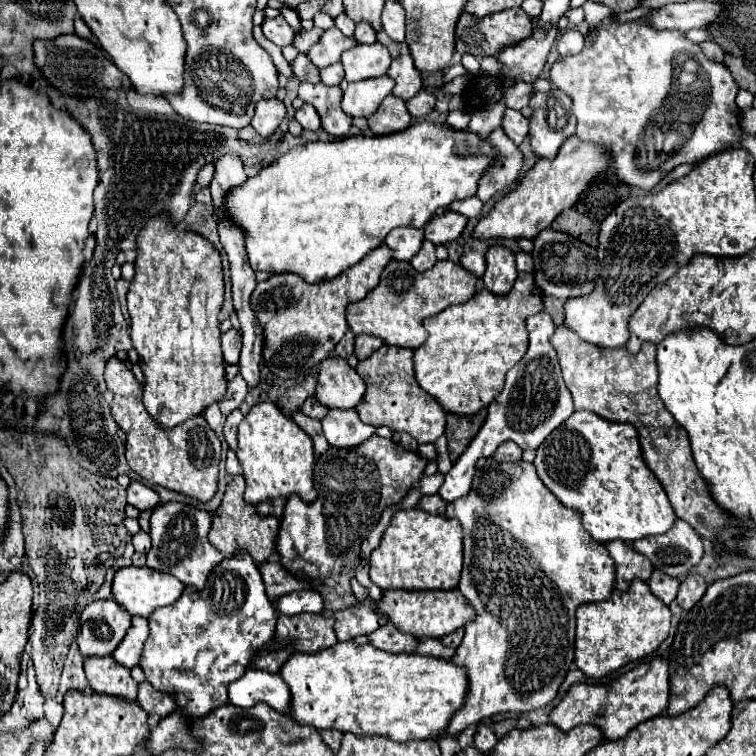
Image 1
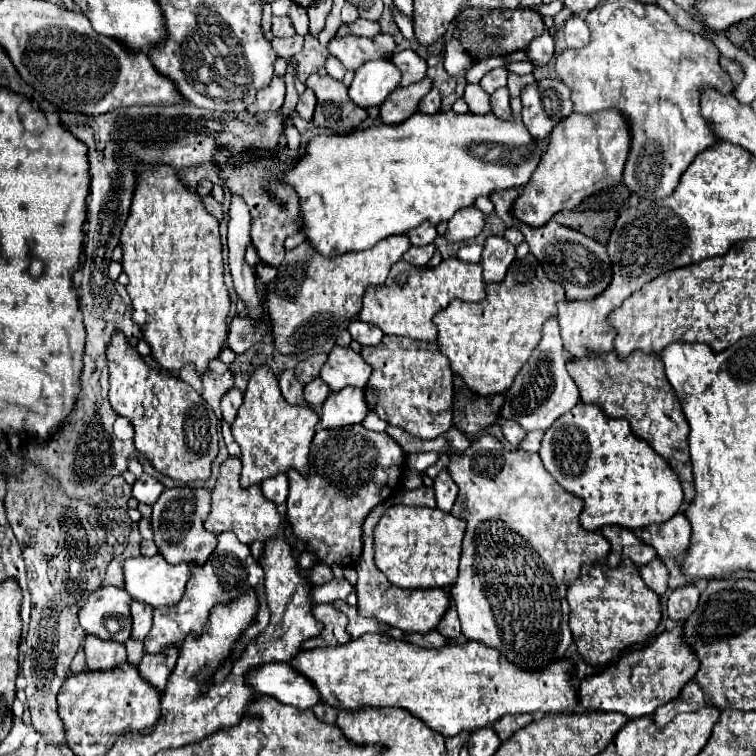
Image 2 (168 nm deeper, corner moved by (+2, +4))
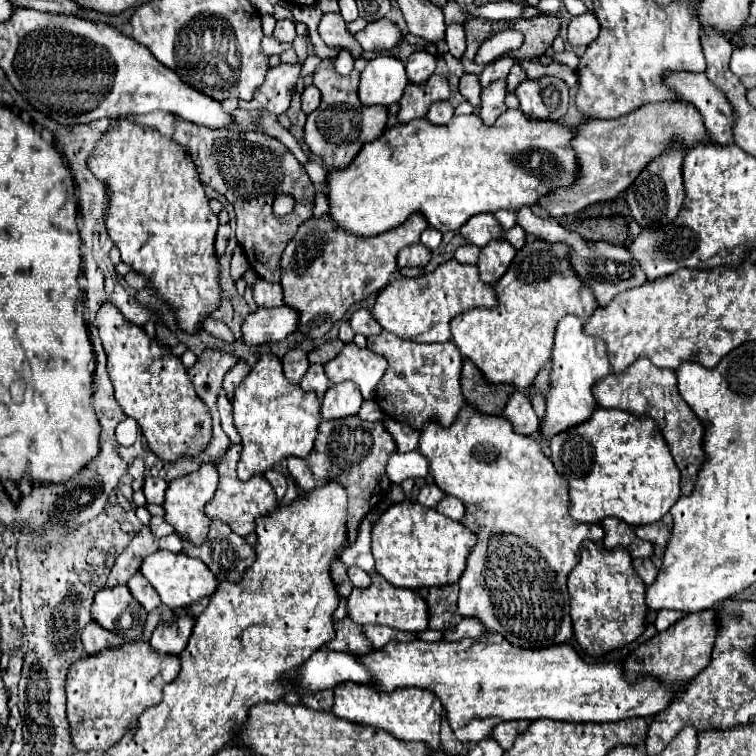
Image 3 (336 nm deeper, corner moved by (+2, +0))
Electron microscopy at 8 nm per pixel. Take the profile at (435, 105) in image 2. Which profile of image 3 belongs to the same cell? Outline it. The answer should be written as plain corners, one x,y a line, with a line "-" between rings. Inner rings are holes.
440,100
440,102
434,102
426,114
426,118
432,122
432,124
448,124
448,120
452,118
454,114
454,108
450,106
450,102
446,100

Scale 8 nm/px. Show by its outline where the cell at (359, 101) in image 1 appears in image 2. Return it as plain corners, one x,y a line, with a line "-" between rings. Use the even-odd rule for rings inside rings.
372,60
356,70
350,86
350,98
364,108
380,106
392,90
400,86
402,74
392,60

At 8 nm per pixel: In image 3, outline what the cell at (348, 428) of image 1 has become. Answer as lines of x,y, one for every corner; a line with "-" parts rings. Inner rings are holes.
342,382
332,388
322,398
322,418
336,420
346,416
356,416
364,398
354,382

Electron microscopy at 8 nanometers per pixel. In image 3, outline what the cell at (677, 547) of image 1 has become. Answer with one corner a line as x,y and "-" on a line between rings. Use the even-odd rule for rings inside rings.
666,514
660,522
646,524
646,526
636,526
634,532
636,532
638,538
648,540
648,542
664,548
664,546
668,546
668,538
672,536
672,516

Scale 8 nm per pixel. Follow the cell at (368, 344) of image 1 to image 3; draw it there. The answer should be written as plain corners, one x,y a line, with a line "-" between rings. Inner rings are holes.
358,310
358,312
354,312
354,316
350,318
350,326
352,326
352,330
354,330
356,334
362,334
362,336
366,336
366,338
376,336
376,334
382,332
382,328
378,326
378,322
374,322
374,318
370,316
368,310

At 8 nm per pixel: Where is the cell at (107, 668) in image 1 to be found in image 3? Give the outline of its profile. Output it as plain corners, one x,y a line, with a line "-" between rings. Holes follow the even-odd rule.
90,622
84,632
82,632
82,644
84,644
84,650
86,654
98,654
98,650
104,650
104,648
116,648
116,646
122,646
124,640
104,628
100,628
96,622

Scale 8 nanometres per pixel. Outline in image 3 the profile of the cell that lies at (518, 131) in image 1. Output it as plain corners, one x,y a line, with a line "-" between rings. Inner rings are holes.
496,80
492,82
486,90
482,90
482,108
480,108
480,118
488,124
494,124
502,112
506,112
504,104
506,96
506,80

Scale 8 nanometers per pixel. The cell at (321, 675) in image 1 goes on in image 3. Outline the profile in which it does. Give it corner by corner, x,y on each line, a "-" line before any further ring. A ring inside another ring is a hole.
482,634
480,638
466,638
462,642
388,642
384,650
372,650
366,656
360,656
360,662
368,666
372,674
370,682
378,692
390,694
398,688
422,688
432,690
436,698
440,698
446,720
462,744
468,742
482,742
488,738
500,722
506,720
540,720
550,718
558,722
612,722
612,720
626,720
636,716
654,716
664,710
674,696
676,688
662,686
658,680
644,678
644,682
630,684
624,678
620,664
594,664
584,660
570,644
558,644
540,650
526,650
508,644
500,634

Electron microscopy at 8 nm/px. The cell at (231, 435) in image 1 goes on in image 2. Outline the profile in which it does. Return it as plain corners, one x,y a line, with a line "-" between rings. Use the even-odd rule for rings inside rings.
230,388
224,396
222,396
222,416
228,424
234,422
234,416
238,412
242,404
242,392
238,388

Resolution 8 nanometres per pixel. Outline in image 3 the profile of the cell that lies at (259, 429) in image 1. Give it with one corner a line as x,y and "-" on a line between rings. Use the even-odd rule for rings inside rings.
264,354
250,370
246,380
234,394
234,426
242,438
242,458
238,462
238,478
250,480
256,474
272,470
282,460
296,456
306,458
316,440
320,400
314,392
304,392
300,386
292,386
282,372
282,364
276,356

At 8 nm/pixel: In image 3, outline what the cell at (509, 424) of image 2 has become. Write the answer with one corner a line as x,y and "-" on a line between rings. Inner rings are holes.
514,392
514,396
508,400
502,418
508,418
508,422
512,422
512,428
518,434
530,436
532,432
538,430
538,418
528,402
528,398
524,396
524,392

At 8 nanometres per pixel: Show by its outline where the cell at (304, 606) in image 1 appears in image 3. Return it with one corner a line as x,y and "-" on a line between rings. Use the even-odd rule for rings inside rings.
348,568
348,578
354,582
354,586
356,588
364,588
364,586
370,586
370,576
364,572
364,570
360,570
360,568

